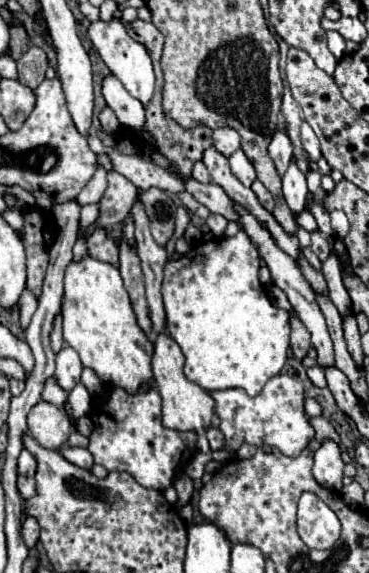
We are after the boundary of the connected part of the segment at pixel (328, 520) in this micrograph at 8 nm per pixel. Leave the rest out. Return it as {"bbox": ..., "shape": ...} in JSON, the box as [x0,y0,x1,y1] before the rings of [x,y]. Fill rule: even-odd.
{"bbox":[297,492,341,550],"shape":[[[305,492],[299,499],[297,526],[301,540],[309,548],[317,548],[317,550],[331,548],[337,542],[341,530],[335,512],[311,492]]]}

